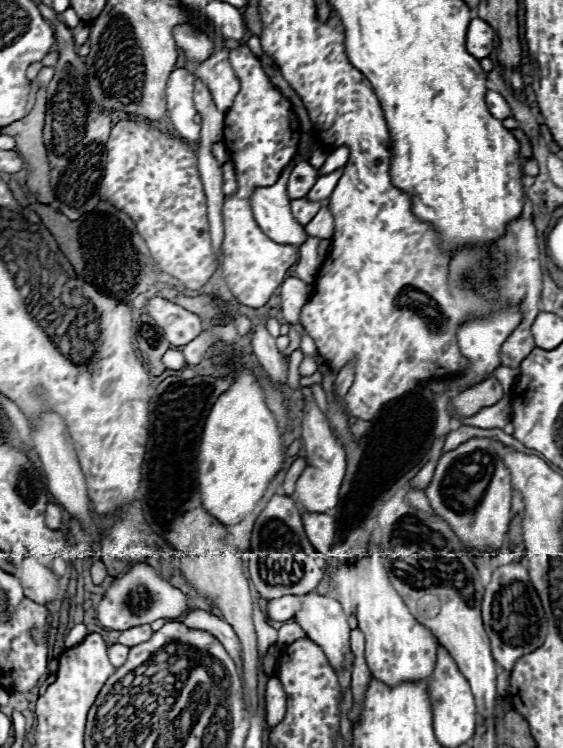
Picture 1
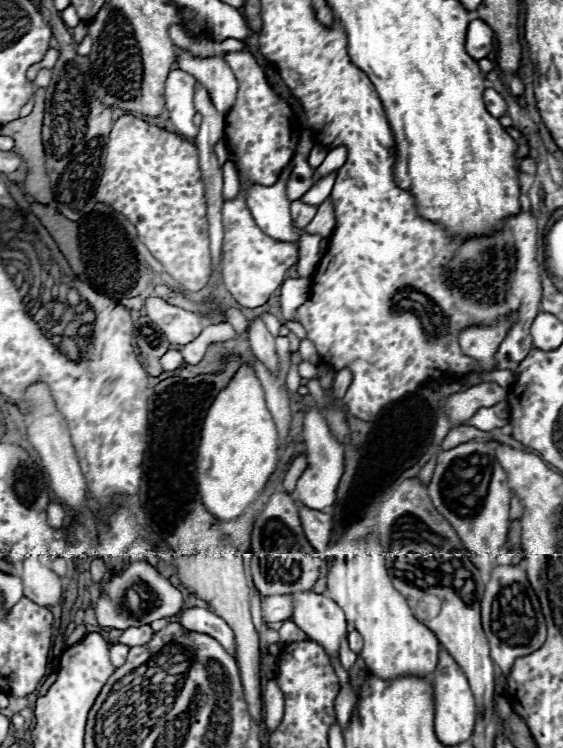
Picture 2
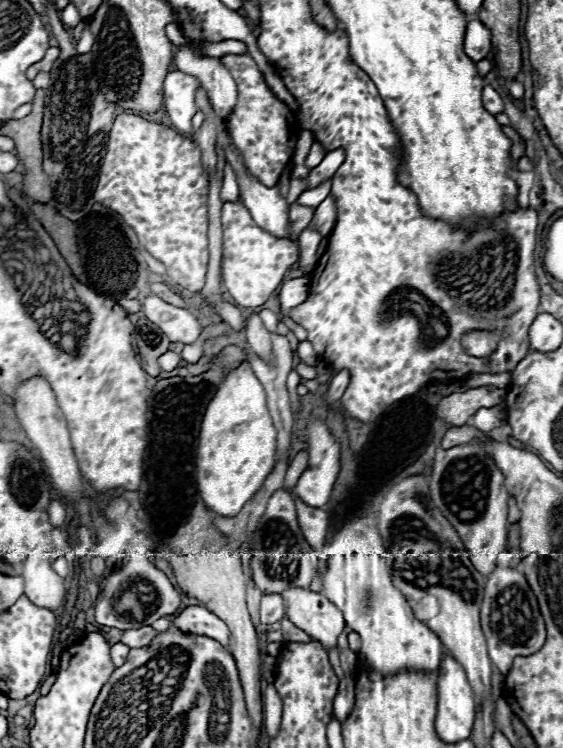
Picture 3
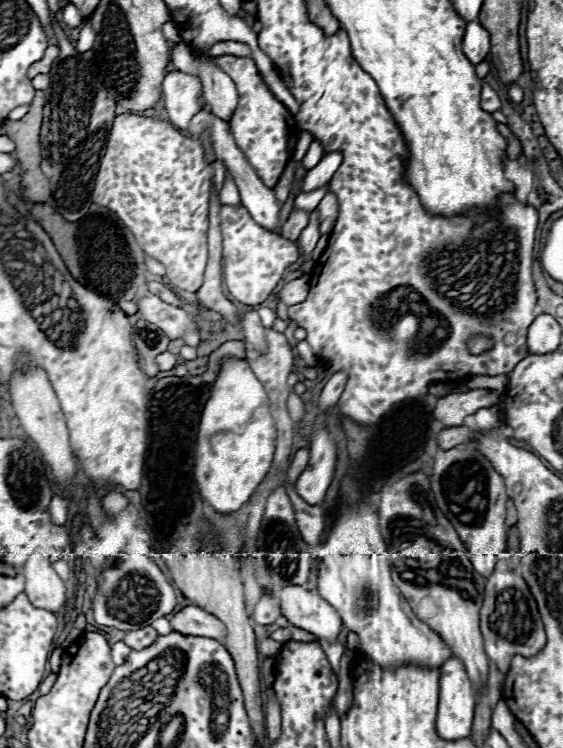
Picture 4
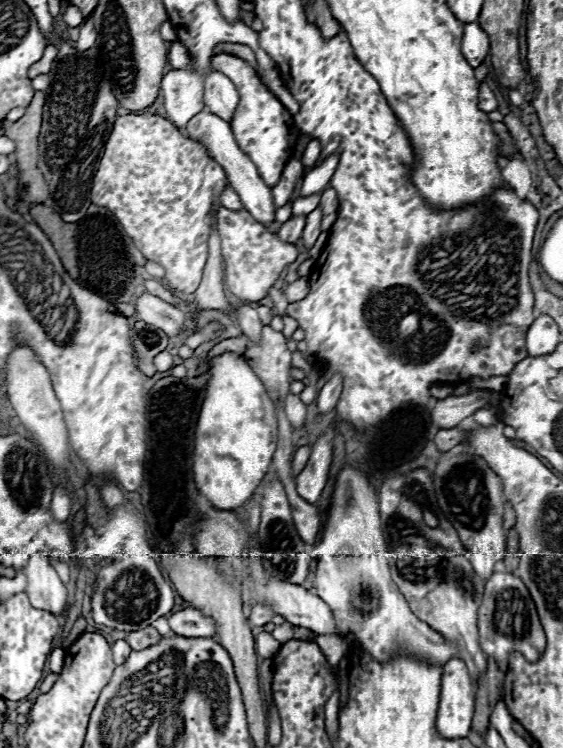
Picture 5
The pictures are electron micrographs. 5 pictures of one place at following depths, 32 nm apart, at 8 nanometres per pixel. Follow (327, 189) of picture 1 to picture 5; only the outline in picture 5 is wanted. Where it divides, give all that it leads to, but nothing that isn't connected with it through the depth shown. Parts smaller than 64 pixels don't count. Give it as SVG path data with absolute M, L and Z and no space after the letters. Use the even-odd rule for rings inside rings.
M314 194L314 196L308 196L308 198L296 198L296 200L292 202L292 216L300 216L300 214L308 216L308 214L318 206L320 196L322 196L322 194Z

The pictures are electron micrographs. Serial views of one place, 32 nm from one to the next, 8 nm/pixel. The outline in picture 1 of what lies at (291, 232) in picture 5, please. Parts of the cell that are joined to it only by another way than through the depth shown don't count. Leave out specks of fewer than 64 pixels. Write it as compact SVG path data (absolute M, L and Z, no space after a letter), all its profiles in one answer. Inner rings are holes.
M300 198L300 200L292 200L292 216L302 224L302 226L306 226L312 218L314 218L314 214L320 210L320 202L308 202L306 198Z

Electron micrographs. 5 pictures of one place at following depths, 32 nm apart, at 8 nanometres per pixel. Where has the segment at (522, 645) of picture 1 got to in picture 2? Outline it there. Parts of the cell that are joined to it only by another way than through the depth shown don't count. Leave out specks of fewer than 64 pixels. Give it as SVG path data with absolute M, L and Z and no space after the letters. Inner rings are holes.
M496 566L486 584L482 598L482 628L490 644L490 658L500 666L504 674L510 672L512 664L520 656L536 652L546 640L546 624L540 610L538 596L534 594L526 572L518 566Z

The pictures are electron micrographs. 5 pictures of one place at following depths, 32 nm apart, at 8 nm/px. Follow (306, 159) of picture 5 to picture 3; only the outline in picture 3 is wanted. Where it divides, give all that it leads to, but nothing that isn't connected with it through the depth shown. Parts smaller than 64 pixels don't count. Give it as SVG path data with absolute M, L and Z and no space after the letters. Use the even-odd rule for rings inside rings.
M314 142L312 148L310 148L310 152L308 152L308 156L306 156L306 160L304 160L304 164L306 164L308 168L314 168L314 166L318 166L318 164L322 162L324 154L326 154L326 150L324 150L318 142Z

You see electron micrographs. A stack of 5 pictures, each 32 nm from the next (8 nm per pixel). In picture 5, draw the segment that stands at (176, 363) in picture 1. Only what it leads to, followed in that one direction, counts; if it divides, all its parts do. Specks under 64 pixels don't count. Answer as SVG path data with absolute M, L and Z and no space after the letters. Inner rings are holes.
M160 352L156 358L154 358L154 366L156 366L156 372L166 372L174 366L174 356L168 354L168 352Z

